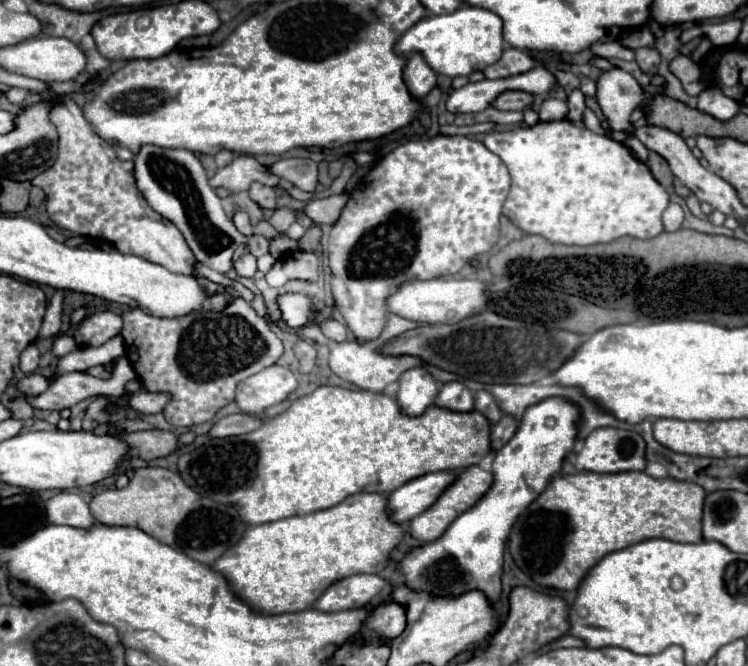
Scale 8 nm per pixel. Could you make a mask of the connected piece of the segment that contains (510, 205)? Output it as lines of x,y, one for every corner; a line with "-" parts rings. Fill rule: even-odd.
567,119
537,123
535,127
517,127
503,133
487,133
483,145
501,157
511,175
511,191
505,199
503,213
523,233
543,235
551,243
595,245
609,243
623,235
651,239
663,231
661,215
669,205
669,193
653,179
645,163
637,161
631,151
605,135
597,135
583,125

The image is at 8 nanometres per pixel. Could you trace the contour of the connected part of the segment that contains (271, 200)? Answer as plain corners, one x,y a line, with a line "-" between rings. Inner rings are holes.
253,183
249,189
249,197
261,207
261,209
277,209
277,195
273,187
267,187
263,183

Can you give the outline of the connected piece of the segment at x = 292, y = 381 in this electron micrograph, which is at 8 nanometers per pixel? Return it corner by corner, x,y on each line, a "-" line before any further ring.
281,365
267,367
237,385
235,401
243,413
259,415
271,405
285,401
297,389
297,377

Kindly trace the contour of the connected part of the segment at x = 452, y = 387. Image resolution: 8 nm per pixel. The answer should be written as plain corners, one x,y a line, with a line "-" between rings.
449,381
441,387
435,405
447,407
451,411
471,411
473,409
473,393
467,385
459,381

